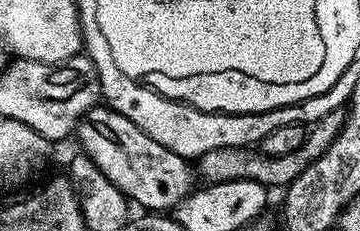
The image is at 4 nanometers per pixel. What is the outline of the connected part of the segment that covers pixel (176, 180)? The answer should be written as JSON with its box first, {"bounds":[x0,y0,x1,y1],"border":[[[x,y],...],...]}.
{"bounds":[75,106,197,211],"border":[[[98,106],[90,109],[77,124],[75,138],[81,144],[82,153],[88,155],[128,200],[134,205],[139,204],[143,210],[170,211],[194,191],[197,178],[190,161],[156,143],[131,120],[112,110],[112,107]]]}

